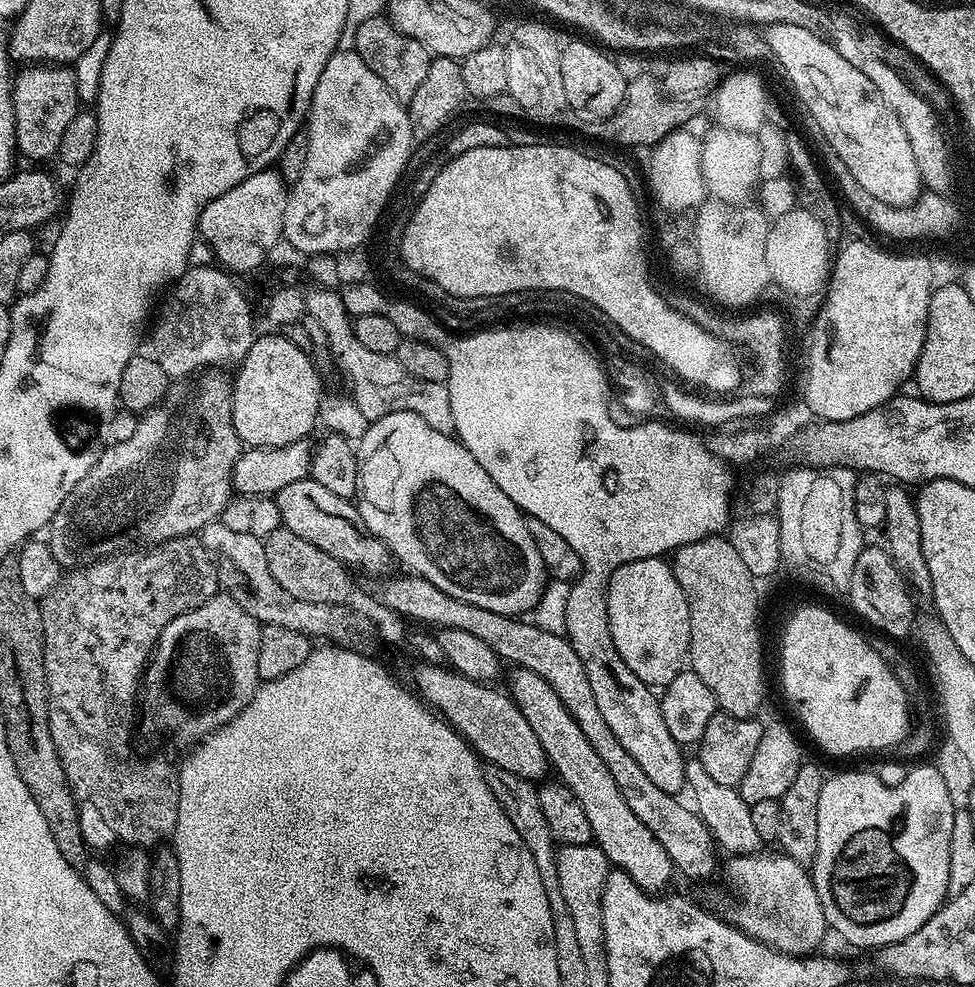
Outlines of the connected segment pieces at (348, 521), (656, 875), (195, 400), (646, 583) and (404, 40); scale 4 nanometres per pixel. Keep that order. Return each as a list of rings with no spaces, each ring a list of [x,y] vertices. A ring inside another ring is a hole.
[[[311,478],[285,486],[276,492],[274,499],[281,525],[298,534],[298,538],[306,538],[306,542],[318,546],[318,550],[326,550],[330,558],[338,558],[338,562],[357,573],[369,572],[372,578],[380,578],[393,571],[392,551],[377,536],[370,534],[366,522],[362,522],[360,509],[351,499],[338,497]]]
[[[516,666],[508,676],[506,691],[512,701],[522,710],[526,722],[538,734],[538,742],[542,742],[542,750],[548,755],[548,763],[557,772],[559,779],[582,802],[582,810],[586,810],[586,818],[590,821],[592,839],[597,848],[606,854],[609,865],[613,869],[630,874],[634,882],[644,892],[660,894],[674,877],[672,860],[662,850],[658,838],[650,834],[650,829],[639,820],[638,814],[630,810],[626,798],[622,798],[622,790],[614,783],[610,770],[606,770],[606,762],[594,754],[594,746],[590,746],[586,734],[582,734],[578,722],[566,710],[562,698],[554,694],[554,686],[546,682],[544,676],[534,674],[534,670]]]
[[[211,367],[199,374],[193,374],[173,383],[167,394],[149,412],[145,412],[139,417],[138,430],[134,430],[133,436],[126,438],[124,444],[109,443],[104,453],[98,458],[98,462],[94,462],[94,466],[90,466],[90,474],[86,474],[86,478],[82,478],[82,482],[78,482],[78,486],[74,486],[74,490],[70,490],[66,502],[62,502],[62,506],[58,506],[54,518],[48,523],[46,529],[46,542],[50,546],[50,554],[54,554],[61,569],[75,570],[85,564],[95,564],[96,561],[103,560],[106,556],[118,556],[120,553],[135,549],[137,546],[151,546],[173,540],[179,536],[190,536],[199,533],[200,529],[205,528],[211,520],[220,519],[221,510],[234,495],[232,471],[234,470],[234,462],[242,451],[242,445],[232,421],[233,377],[229,373],[227,376],[222,371],[224,370],[219,367]]]
[[[651,556],[638,562],[630,562],[626,566],[618,566],[608,583],[606,606],[610,618],[610,638],[614,638],[614,650],[622,654],[622,662],[626,662],[626,666],[630,666],[630,670],[634,670],[634,674],[638,674],[644,684],[663,686],[679,672],[685,671],[690,642],[690,610],[686,594],[678,578],[674,578],[672,565],[667,559]]]
[[[381,14],[372,18],[366,18],[355,25],[356,44],[354,50],[386,82],[390,94],[398,98],[398,102],[407,106],[410,98],[418,91],[418,85],[426,78],[426,70],[430,70],[430,62],[434,58],[428,47],[406,34],[402,34],[392,25],[387,15]]]

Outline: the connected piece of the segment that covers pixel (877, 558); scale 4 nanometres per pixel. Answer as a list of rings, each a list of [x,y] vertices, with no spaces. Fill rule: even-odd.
[[[866,546],[860,551],[858,562],[854,562],[854,574],[850,574],[846,595],[852,603],[853,610],[866,623],[873,624],[880,631],[877,633],[888,638],[908,636],[911,632],[913,635],[914,625],[917,623],[916,612],[912,609],[913,593],[883,547]],[[912,623],[914,623],[913,628]]]

